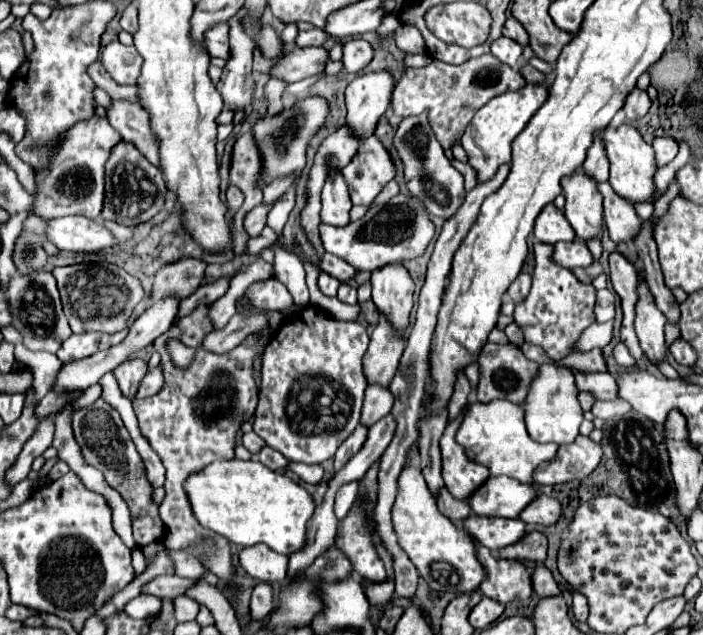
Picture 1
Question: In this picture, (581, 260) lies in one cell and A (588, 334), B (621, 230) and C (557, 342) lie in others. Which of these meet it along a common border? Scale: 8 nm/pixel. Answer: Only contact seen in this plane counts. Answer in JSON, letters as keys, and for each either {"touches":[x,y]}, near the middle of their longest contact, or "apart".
{"A":"apart","B":"apart","C":{"touches":[557,263]}}

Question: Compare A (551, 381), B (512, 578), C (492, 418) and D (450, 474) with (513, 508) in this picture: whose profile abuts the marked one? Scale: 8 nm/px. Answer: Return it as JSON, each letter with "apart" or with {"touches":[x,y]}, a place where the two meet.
{"A":"apart","B":"apart","C":{"touches":[511,478]},"D":{"touches":[478,488]}}

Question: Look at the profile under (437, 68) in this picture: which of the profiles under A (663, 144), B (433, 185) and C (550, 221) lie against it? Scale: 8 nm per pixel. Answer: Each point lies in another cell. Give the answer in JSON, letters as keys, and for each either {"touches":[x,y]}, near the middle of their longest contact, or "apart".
{"A":"apart","B":{"touches":[440,143]},"C":"apart"}

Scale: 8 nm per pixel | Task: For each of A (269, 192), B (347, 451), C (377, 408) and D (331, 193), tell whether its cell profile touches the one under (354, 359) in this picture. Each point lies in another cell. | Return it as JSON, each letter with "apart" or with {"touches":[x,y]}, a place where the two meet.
{"A":"apart","B":{"touches":[345,439]},"C":{"touches":[362,403]},"D":"apart"}

